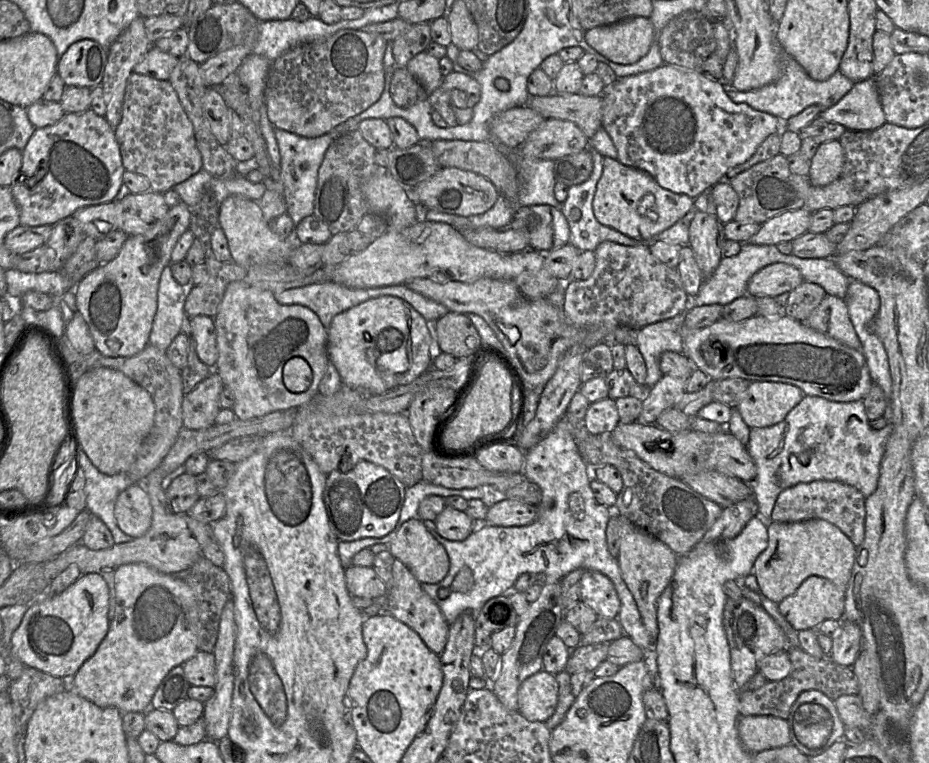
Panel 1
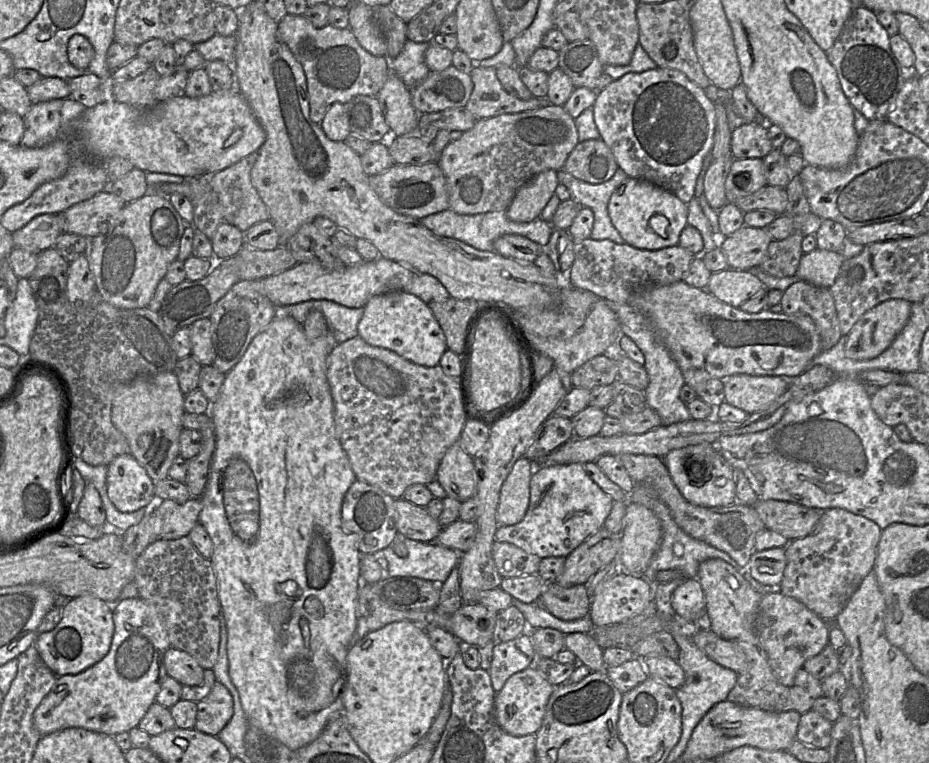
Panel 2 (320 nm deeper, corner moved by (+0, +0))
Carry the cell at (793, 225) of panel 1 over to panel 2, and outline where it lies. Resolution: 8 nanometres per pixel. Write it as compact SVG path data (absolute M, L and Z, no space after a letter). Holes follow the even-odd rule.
M742 226L722 237L719 246L730 268L748 270L761 264L771 241L764 228Z

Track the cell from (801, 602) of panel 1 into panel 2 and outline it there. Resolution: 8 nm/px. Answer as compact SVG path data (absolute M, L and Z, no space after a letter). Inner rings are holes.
M841 508L821 512L811 534L789 541L779 592L794 598L827 622L834 621L866 575L872 571L882 529Z

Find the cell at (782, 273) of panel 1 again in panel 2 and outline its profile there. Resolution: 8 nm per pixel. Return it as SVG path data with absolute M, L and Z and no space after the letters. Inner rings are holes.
M727 267L711 274L706 290L731 306L740 307L762 288L763 283L751 271Z

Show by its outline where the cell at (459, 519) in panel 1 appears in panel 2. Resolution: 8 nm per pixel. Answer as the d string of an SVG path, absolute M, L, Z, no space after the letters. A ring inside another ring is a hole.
M398 498L395 499L395 510L398 534L406 538L429 543L435 541L442 530L438 519L433 518L425 507Z

